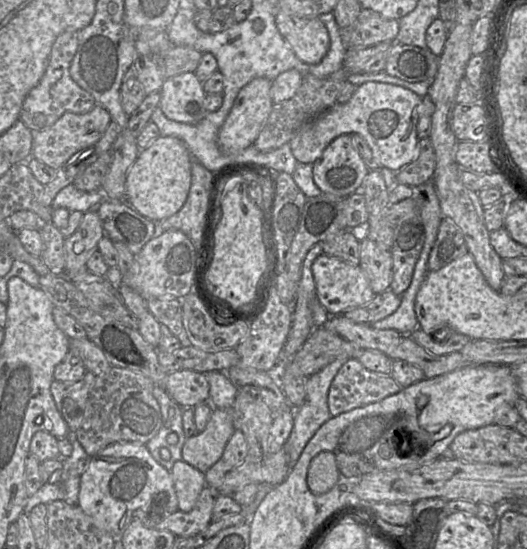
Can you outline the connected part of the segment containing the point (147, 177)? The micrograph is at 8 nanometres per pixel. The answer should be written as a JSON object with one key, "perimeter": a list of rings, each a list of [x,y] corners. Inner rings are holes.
{"perimeter":[[[159,136],[140,150],[130,167],[125,183],[124,200],[146,218],[161,221],[177,213],[184,205],[191,185],[191,154],[174,136]]]}

